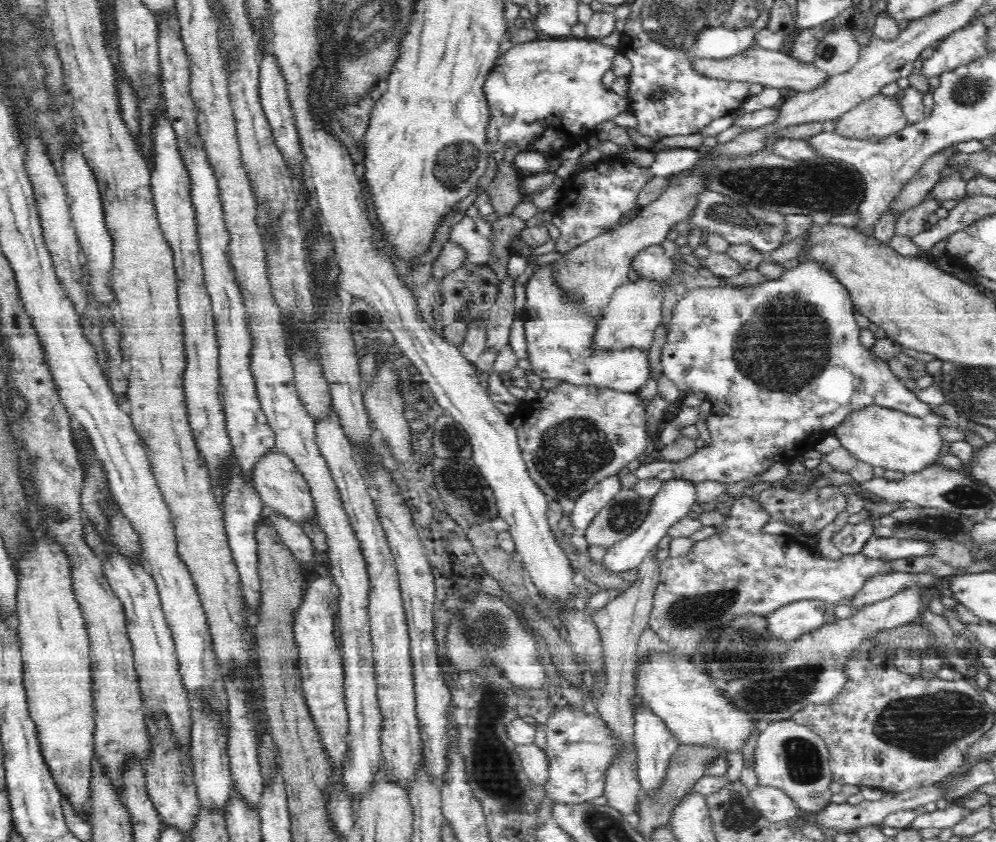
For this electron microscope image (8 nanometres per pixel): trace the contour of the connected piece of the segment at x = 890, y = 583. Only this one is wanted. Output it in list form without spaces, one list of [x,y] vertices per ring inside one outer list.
[[[896,572],[896,574],[888,574],[888,576],[878,576],[878,578],[872,578],[860,592],[846,597],[839,603],[847,603],[856,614],[856,612],[860,612],[872,604],[878,604],[878,602],[890,598],[895,592],[898,592],[898,589],[906,585],[922,583],[924,586],[933,586],[936,584],[936,580],[936,577],[924,573]]]

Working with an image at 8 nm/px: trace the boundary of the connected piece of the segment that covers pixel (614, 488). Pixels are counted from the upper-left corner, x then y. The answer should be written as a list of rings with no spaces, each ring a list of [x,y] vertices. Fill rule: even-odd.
[[[618,474],[608,476],[608,478],[598,482],[594,489],[576,500],[571,514],[572,525],[577,529],[585,530],[592,518],[598,514],[598,511],[603,509],[624,489],[622,477]]]

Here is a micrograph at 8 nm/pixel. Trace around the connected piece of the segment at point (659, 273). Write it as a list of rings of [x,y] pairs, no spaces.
[[[652,245],[637,252],[631,260],[631,266],[640,277],[652,277],[660,279],[666,284],[666,280],[674,272],[674,262],[666,257],[666,249],[661,245]]]

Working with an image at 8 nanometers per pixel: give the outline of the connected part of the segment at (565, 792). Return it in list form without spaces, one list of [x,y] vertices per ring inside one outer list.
[[[576,708],[556,710],[545,726],[549,762],[548,780],[541,785],[552,805],[582,805],[605,790],[606,769],[615,753],[604,723],[594,714],[585,714]]]

